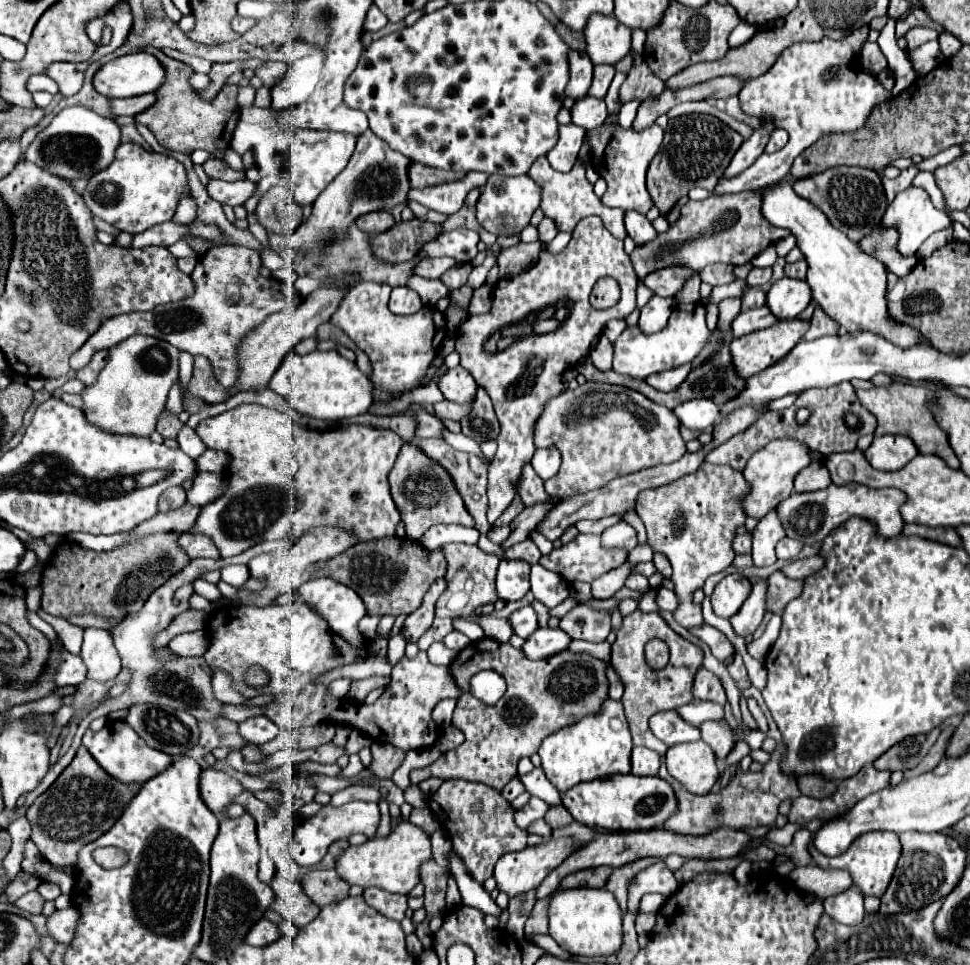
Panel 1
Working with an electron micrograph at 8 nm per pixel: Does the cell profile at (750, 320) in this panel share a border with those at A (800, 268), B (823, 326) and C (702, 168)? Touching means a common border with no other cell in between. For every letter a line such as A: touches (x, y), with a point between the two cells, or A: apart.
A: apart
B: apart
C: apart

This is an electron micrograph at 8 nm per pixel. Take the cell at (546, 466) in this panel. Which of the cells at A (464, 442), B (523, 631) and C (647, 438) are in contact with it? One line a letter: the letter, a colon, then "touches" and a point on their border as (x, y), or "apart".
A: apart
B: apart
C: touches (560, 459)

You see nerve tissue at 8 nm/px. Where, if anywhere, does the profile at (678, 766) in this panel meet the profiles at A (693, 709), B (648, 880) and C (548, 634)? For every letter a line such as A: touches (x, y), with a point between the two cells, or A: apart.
A: apart
B: apart
C: apart

